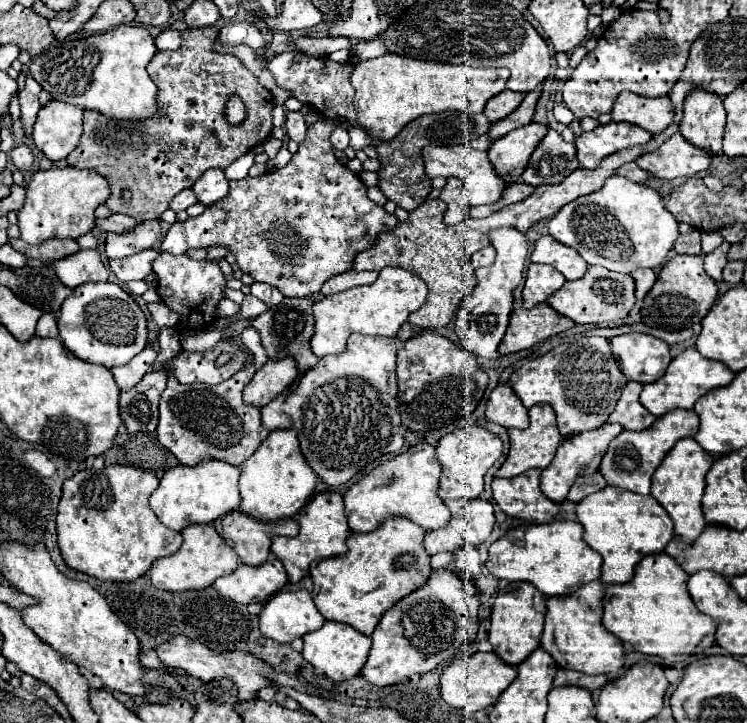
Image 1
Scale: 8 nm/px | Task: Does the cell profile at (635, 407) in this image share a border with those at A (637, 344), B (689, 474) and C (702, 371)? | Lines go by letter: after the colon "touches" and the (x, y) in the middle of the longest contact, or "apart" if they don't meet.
A: touches (637, 382)
B: apart
C: touches (644, 406)

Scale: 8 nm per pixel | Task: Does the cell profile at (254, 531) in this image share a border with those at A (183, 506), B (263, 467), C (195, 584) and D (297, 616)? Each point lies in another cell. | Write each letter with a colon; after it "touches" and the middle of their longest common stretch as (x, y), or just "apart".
A: touches (225, 514)
B: touches (264, 520)
C: touches (226, 543)
D: apart

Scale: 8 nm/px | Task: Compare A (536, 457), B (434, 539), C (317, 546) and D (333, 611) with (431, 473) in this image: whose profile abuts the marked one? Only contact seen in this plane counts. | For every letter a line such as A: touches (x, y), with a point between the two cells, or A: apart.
A: apart
B: touches (447, 522)
C: touches (345, 514)
D: touches (390, 517)

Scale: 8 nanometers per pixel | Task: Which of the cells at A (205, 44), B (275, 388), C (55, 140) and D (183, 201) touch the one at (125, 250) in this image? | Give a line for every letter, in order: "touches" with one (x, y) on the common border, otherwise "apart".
A: touches (150, 219)
B: apart
C: apart
D: apart

